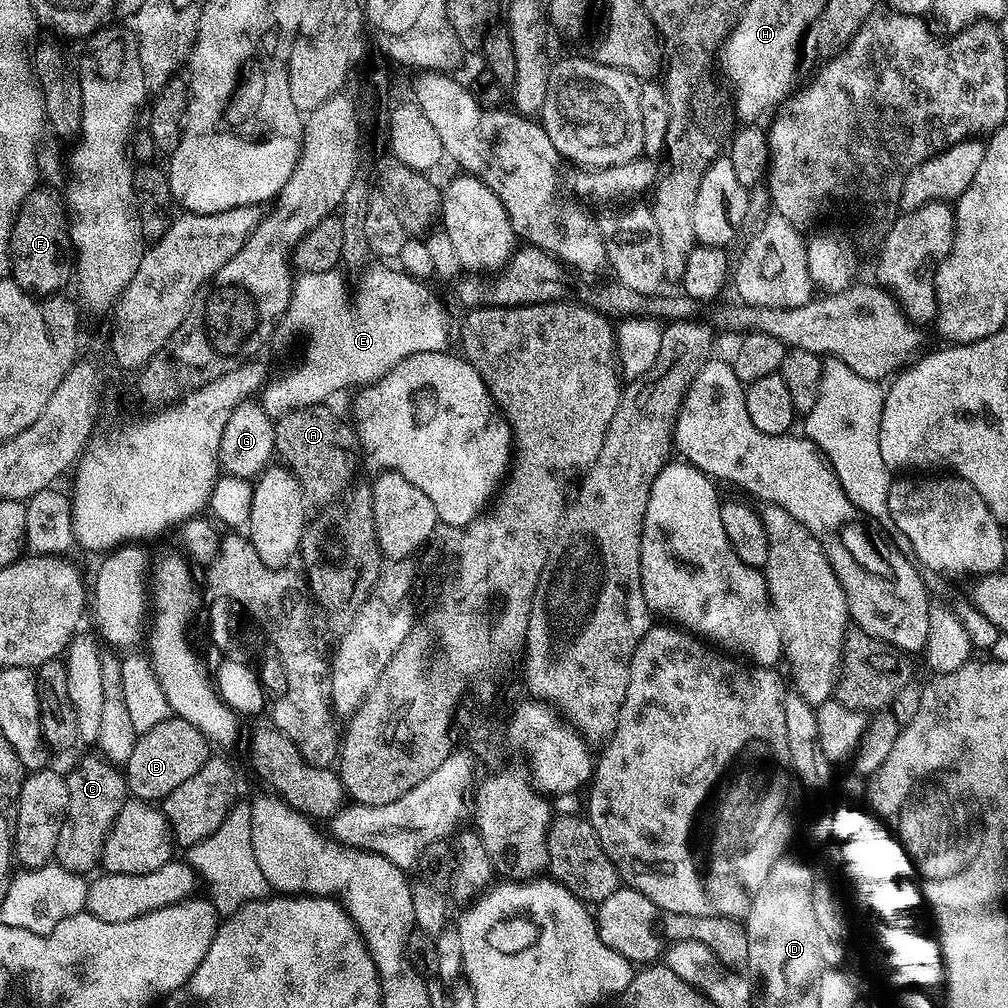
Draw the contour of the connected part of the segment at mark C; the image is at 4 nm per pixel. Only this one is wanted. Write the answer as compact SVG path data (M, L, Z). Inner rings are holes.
M103 755L84 756L69 772L66 772L70 806L62 822L62 834L58 834L55 863L68 871L88 874L100 863L102 846L118 810L130 799L128 781L123 771L111 759Z

